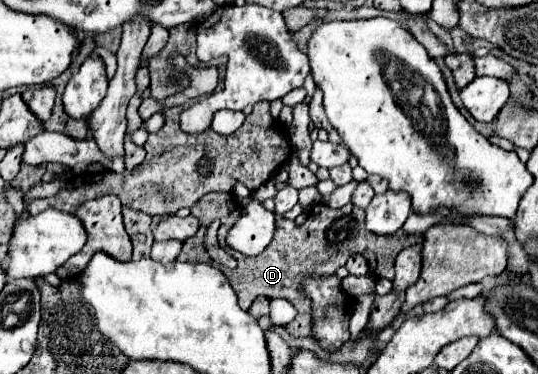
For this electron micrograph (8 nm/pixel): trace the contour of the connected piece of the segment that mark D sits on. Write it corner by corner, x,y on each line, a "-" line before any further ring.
325,203
315,205
315,209
309,213
307,221
297,226
294,221
281,219
276,221
276,230
271,243
259,257
237,257
237,269
225,269
225,277
229,279
231,287
235,289
239,297
239,307
249,311
251,303
257,297
267,297
267,299
287,299
289,303
295,305
297,317
287,323
287,331
293,337
307,337
311,335
309,331
309,301
297,293
297,285
309,275
309,273
323,273
323,275
333,275
339,267
347,263
347,259
353,253
365,255
365,259
371,265
371,275
377,279
389,279
393,281
393,263
399,251
405,247
417,245
423,241
423,235
417,233
405,233
399,229
393,235
375,235
365,229
363,221
363,209
347,203
341,209
331,209

